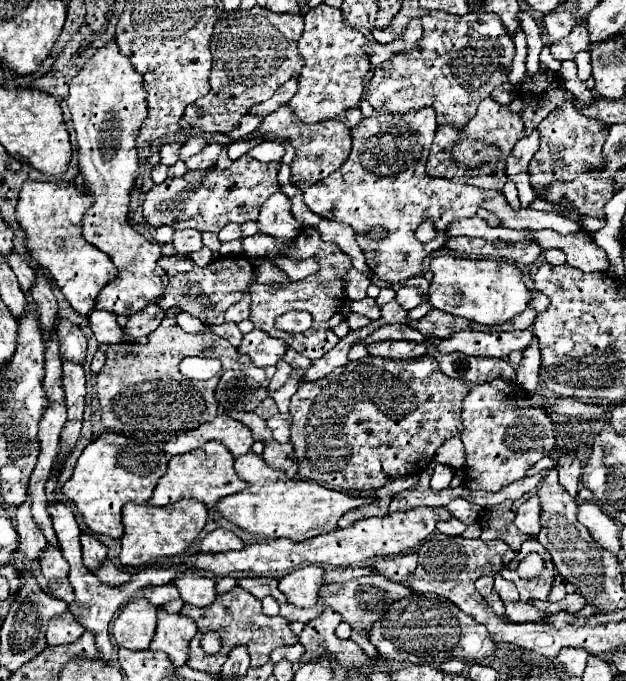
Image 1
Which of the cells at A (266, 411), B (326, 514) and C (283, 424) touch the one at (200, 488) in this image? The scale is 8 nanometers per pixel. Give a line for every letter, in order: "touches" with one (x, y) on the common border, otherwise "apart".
A: apart
B: touches (240, 478)
C: apart

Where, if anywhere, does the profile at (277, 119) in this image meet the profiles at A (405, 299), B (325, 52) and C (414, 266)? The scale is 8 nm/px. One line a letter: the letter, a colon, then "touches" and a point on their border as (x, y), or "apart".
A: apart
B: touches (304, 121)
C: touches (338, 167)

